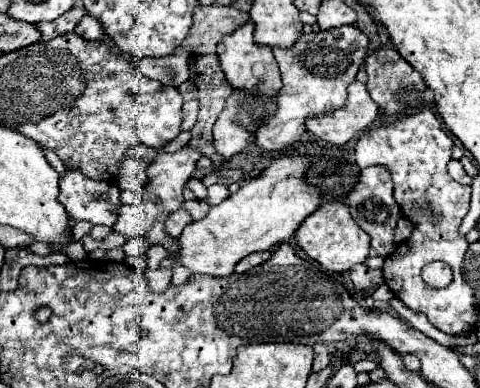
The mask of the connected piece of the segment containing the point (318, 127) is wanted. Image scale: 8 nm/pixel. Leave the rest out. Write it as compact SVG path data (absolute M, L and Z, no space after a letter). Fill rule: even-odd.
M359 81L349 85L347 103L325 117L309 117L307 129L323 141L345 145L355 139L357 133L369 129L379 117L379 107L371 99L367 87Z

